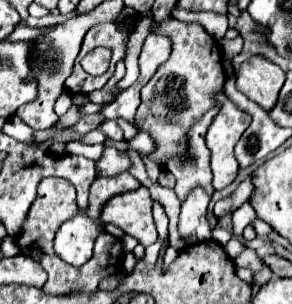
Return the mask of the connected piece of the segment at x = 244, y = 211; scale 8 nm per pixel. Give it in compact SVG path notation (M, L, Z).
M250 200L246 201L232 216L234 233L239 236L243 235L245 227L257 218Z

